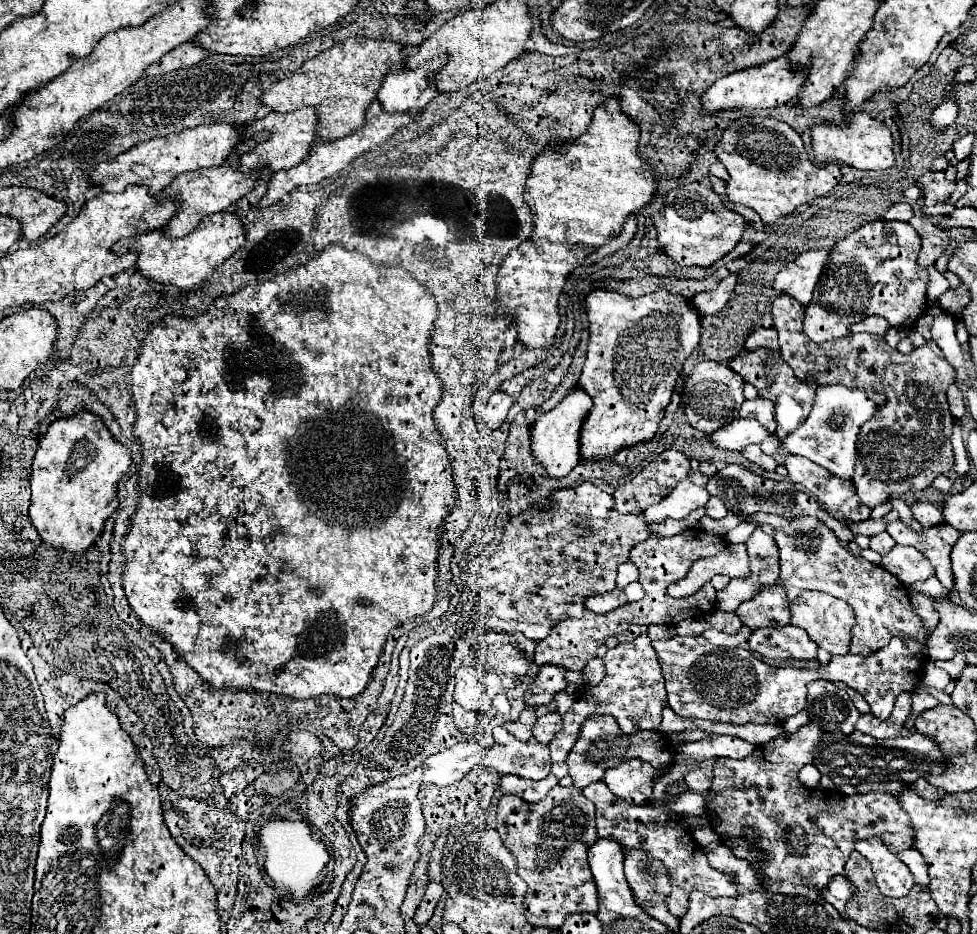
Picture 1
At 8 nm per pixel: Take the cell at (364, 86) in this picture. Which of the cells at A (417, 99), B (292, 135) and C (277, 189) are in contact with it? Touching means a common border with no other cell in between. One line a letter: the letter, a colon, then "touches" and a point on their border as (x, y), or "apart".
A: touches (385, 76)
B: touches (301, 108)
C: touches (354, 130)

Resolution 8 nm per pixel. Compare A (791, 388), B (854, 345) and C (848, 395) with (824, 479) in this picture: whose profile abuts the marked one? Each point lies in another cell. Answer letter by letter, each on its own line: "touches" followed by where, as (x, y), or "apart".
A: apart
B: touches (859, 497)
C: touches (821, 466)

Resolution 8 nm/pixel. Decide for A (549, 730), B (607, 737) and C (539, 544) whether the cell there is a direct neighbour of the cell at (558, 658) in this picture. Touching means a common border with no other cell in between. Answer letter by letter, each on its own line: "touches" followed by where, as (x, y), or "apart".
A: apart
B: apart
C: touches (558, 622)

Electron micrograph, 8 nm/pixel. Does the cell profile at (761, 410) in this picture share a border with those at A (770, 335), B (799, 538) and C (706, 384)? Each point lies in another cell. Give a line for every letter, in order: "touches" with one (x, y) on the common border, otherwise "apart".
A: apart
B: apart
C: touches (739, 409)

